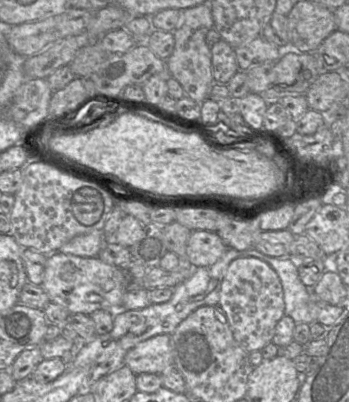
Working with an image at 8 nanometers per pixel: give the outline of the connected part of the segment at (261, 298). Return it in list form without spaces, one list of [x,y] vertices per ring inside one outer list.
[[[255,257],[234,259],[222,280],[218,305],[224,311],[235,340],[247,352],[272,342],[278,321],[285,315],[283,287],[276,271]]]

